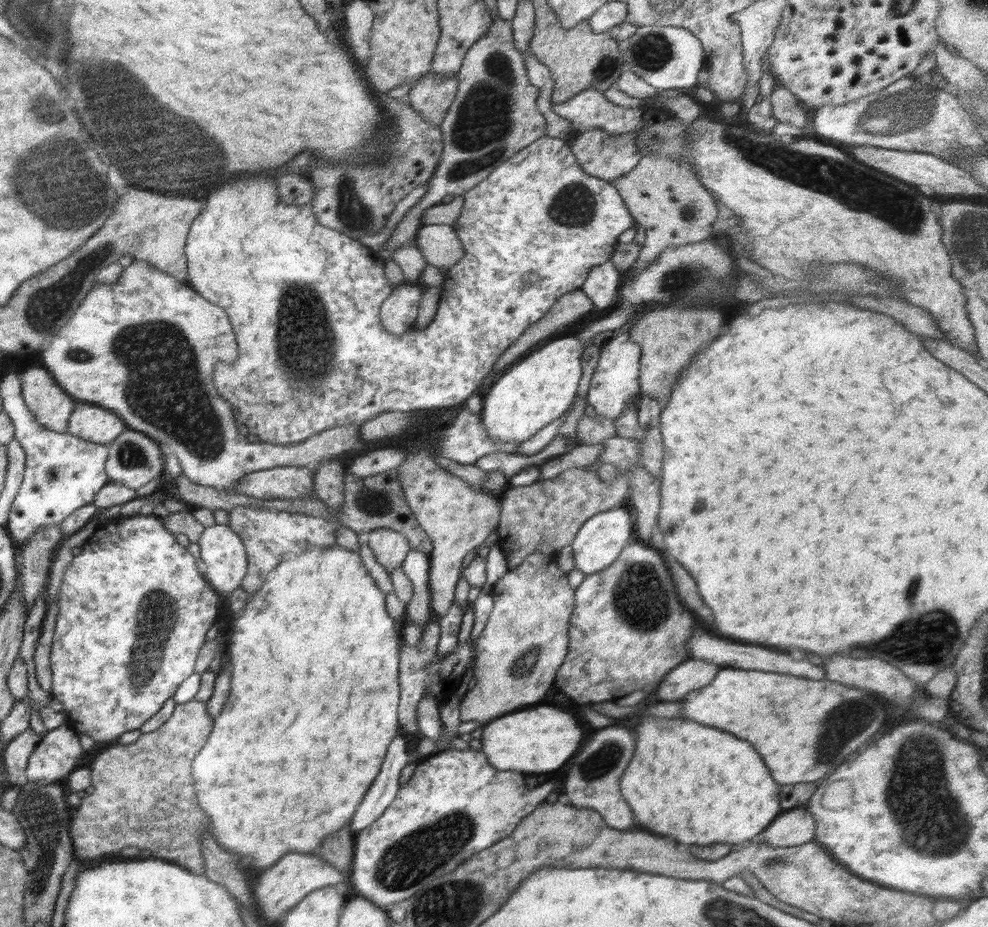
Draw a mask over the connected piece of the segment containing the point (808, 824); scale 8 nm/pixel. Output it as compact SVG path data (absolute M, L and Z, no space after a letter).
M800 806L778 815L760 835L770 846L796 846L812 841L814 829L810 811Z

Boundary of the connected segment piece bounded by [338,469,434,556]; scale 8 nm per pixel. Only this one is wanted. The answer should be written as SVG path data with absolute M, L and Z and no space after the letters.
M395 469L366 478L346 472L343 484L346 495L340 506L339 524L364 535L379 528L401 532L407 538L412 550L418 550L418 552L424 552L430 556L434 550L432 541L427 537L425 530L418 524L412 510L408 507L404 495L402 495L402 487L400 487Z

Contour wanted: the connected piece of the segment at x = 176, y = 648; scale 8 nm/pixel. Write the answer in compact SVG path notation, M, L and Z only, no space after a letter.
M154 514L108 520L93 532L81 549L80 555L75 556L67 566L58 592L59 609L49 654L51 692L55 705L64 713L66 726L91 736L96 742L108 742L124 732L139 729L162 708L168 698L174 696L175 690L193 673L198 651L206 643L206 632L216 620L221 596L211 587L200 568L196 567L197 559L177 543L175 535L165 529L162 518Z

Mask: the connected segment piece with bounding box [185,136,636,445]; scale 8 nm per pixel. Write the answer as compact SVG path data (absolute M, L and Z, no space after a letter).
M541 137L502 162L474 188L463 194L461 213L451 225L464 249L464 256L449 268L450 274L441 284L441 297L433 321L424 328L412 328L403 335L390 334L380 322L379 308L393 291L394 285L385 275L385 263L378 252L354 240L340 231L318 222L310 205L289 205L278 202L278 190L274 176L250 176L248 180L236 178L216 188L205 198L205 207L190 225L185 242L187 258L187 283L206 300L226 310L239 350L238 358L228 364L220 364L214 370L214 384L222 398L232 406L238 424L249 428L250 438L272 444L285 445L306 440L323 430L339 426L359 427L381 412L406 412L422 408L443 411L464 402L493 369L494 363L531 324L542 318L548 309L564 294L580 290L590 268L612 260L618 237L636 225L628 212L617 188L601 177L584 172L578 166L567 140Z

